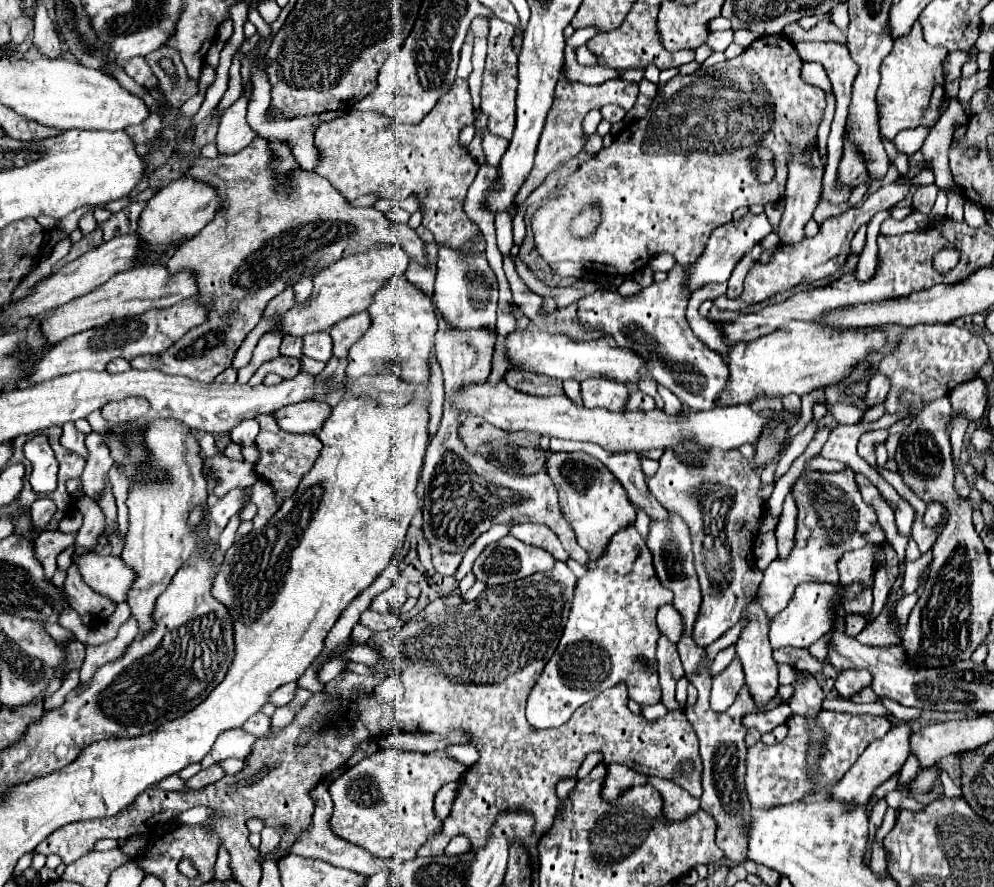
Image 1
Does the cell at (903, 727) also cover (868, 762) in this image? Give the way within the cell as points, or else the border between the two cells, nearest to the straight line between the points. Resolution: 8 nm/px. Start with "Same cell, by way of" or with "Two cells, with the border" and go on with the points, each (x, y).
Same cell, by way of (892, 751)

